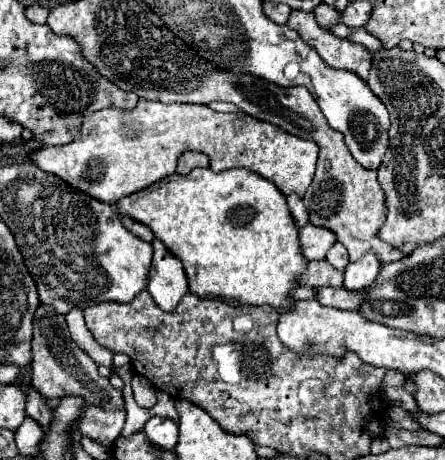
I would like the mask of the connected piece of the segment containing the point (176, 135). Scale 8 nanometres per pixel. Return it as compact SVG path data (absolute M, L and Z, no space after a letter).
M138 100L138 106L132 110L108 108L92 112L82 124L80 138L62 146L42 146L32 150L30 156L44 172L62 178L100 202L116 204L120 198L172 174L180 154L186 150L204 152L214 172L246 168L270 180L284 196L292 192L298 196L306 194L318 156L314 142L292 136L248 114L222 114L202 104L160 104L148 100Z

